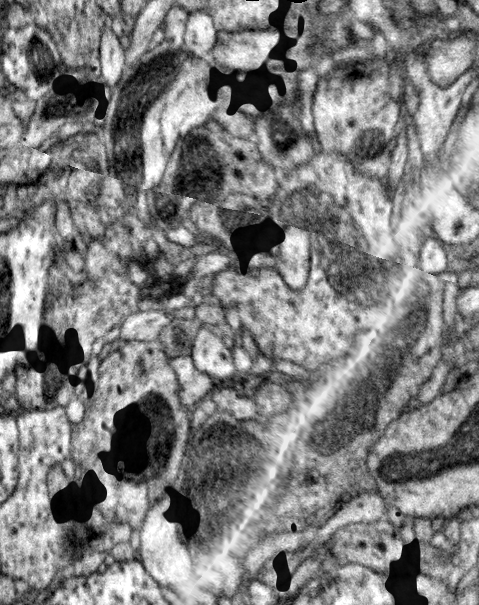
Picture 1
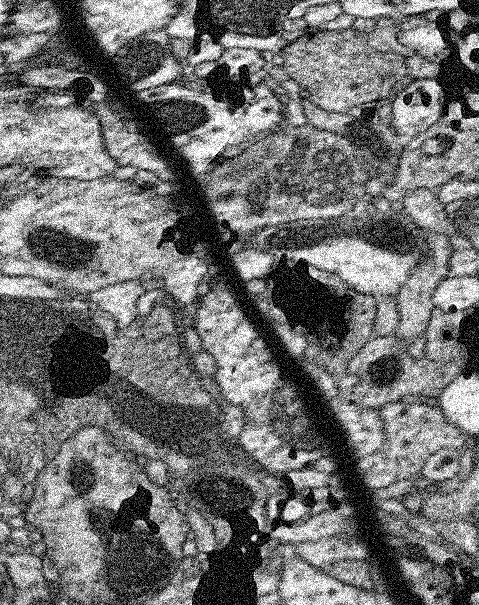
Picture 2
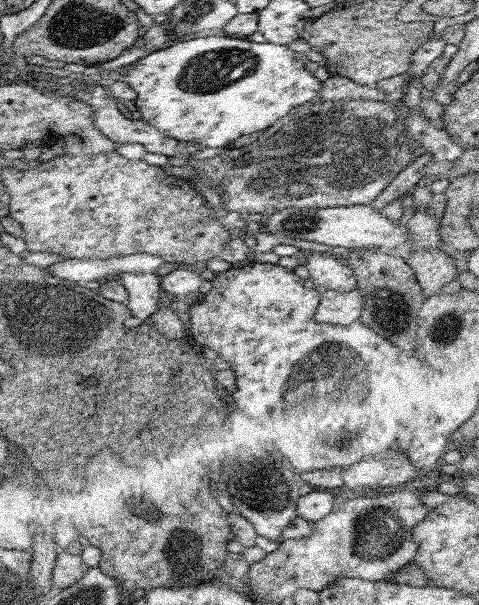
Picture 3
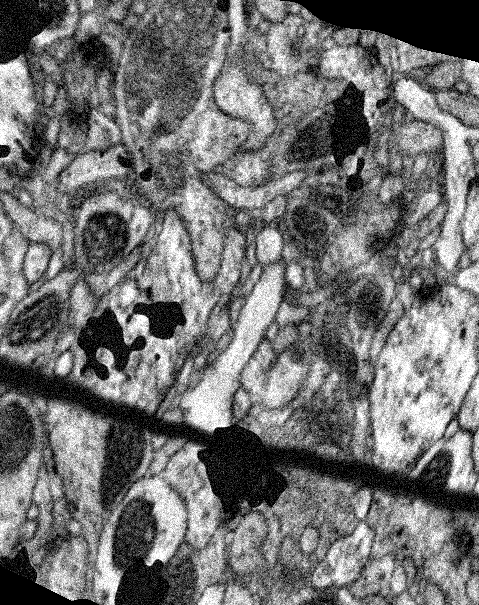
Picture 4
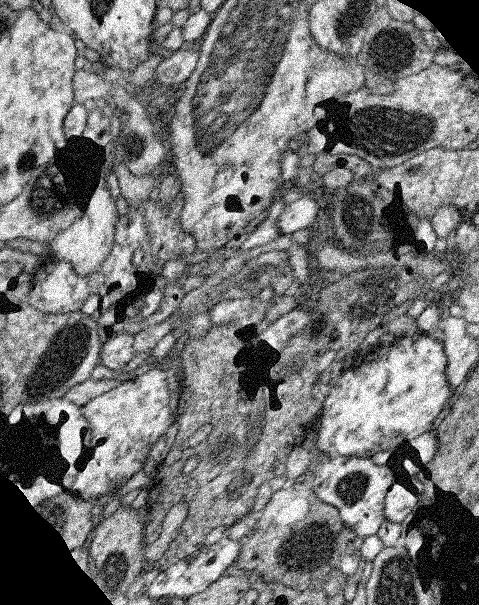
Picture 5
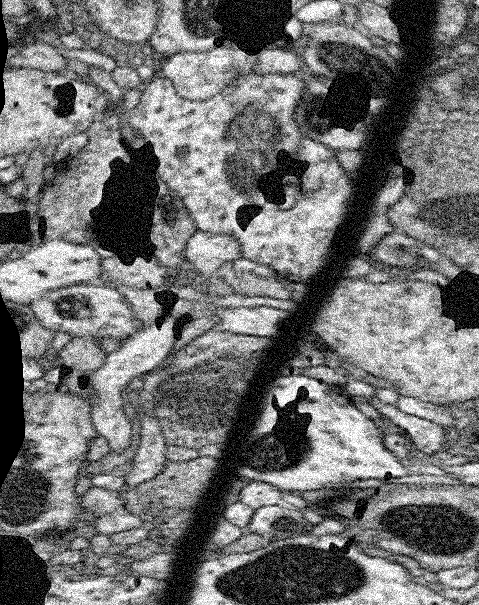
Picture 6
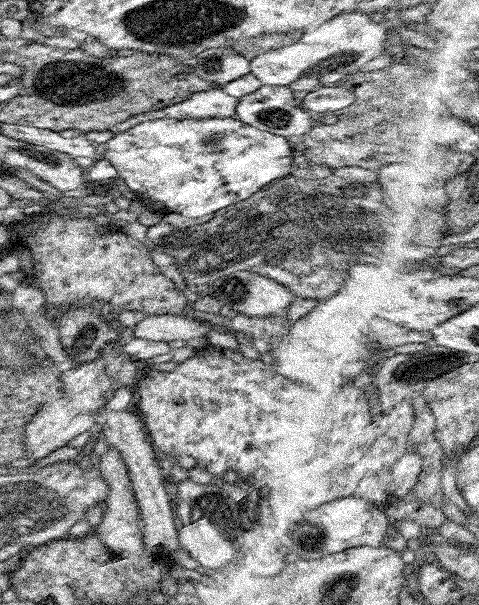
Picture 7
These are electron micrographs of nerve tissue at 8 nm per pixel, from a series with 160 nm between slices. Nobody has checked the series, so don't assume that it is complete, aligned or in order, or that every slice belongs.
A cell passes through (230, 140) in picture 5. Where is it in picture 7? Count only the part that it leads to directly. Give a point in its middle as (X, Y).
(3, 511)

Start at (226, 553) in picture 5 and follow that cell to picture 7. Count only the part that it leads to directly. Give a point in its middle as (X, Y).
(451, 132)

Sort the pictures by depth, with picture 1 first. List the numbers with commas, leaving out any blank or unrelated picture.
1, 2, 3, 6, 7, 4, 5

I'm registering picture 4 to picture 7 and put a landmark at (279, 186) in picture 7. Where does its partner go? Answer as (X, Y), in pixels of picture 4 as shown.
(357, 453)

